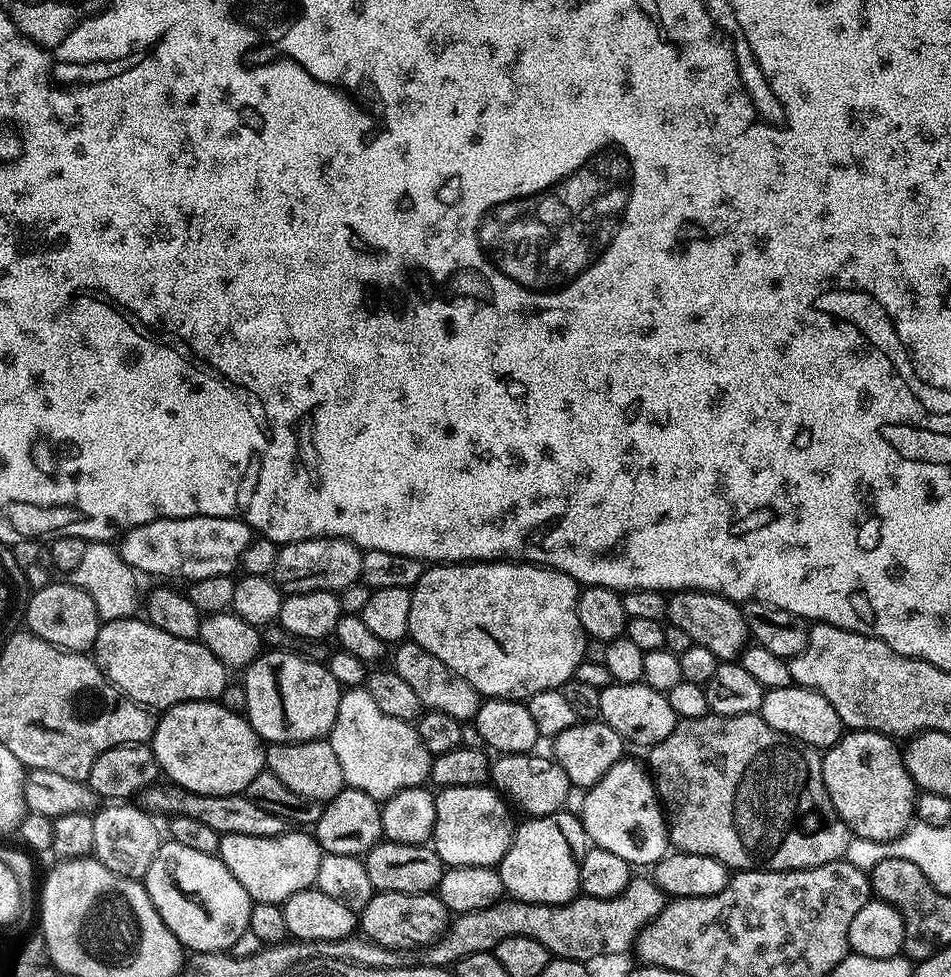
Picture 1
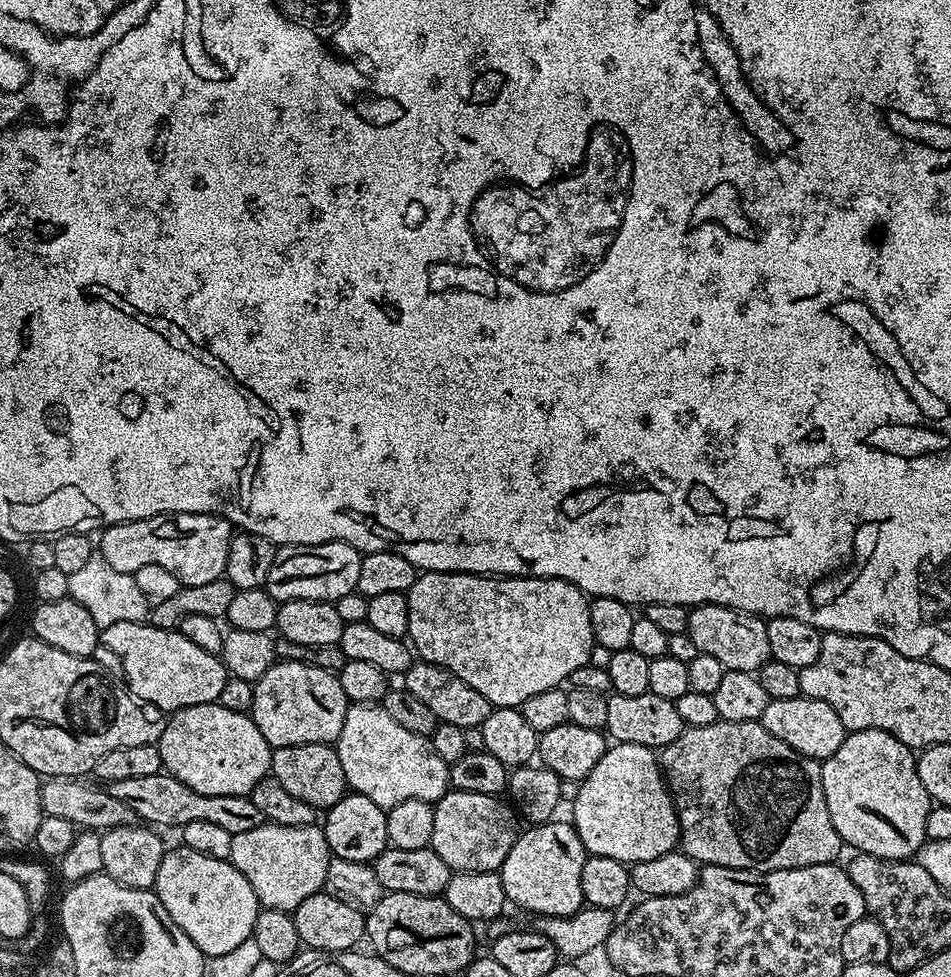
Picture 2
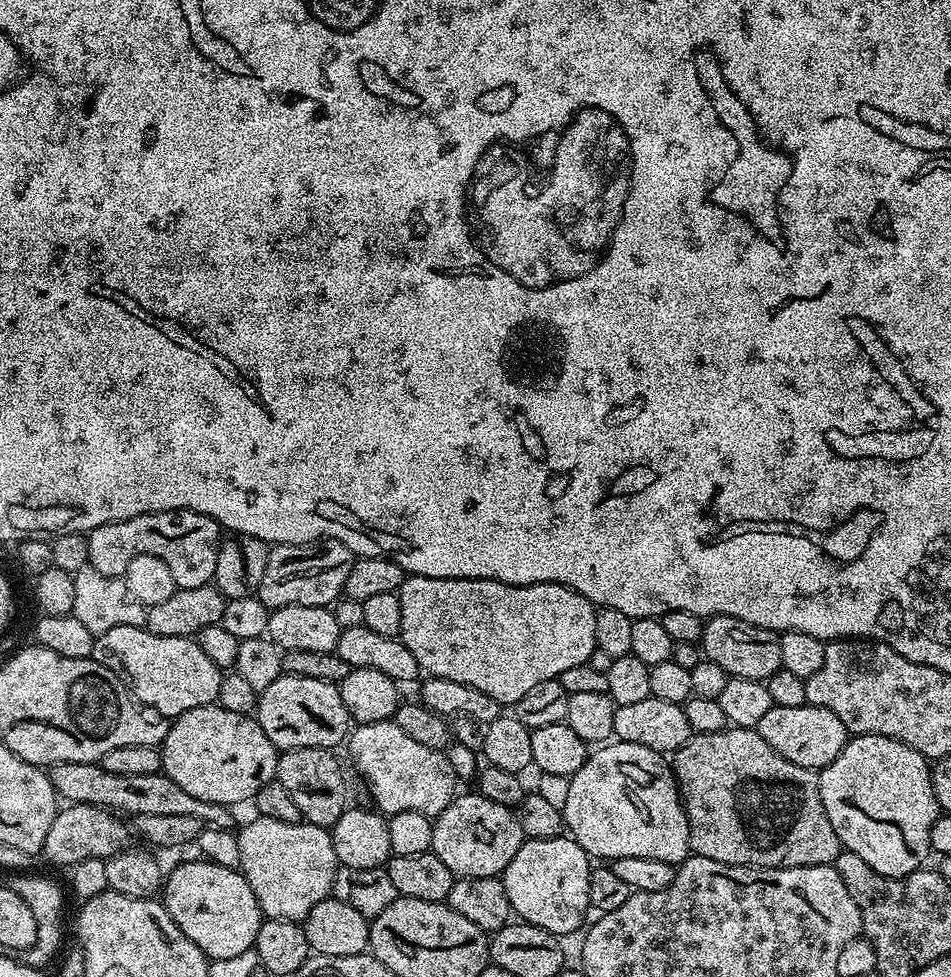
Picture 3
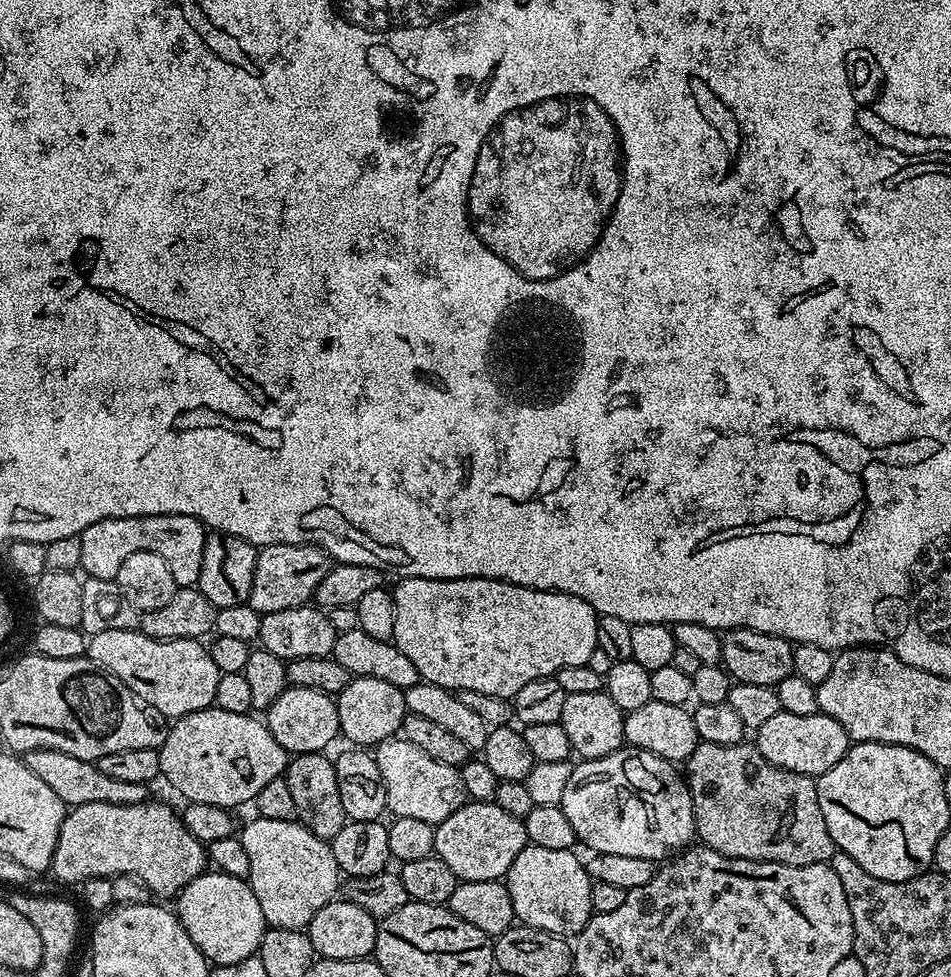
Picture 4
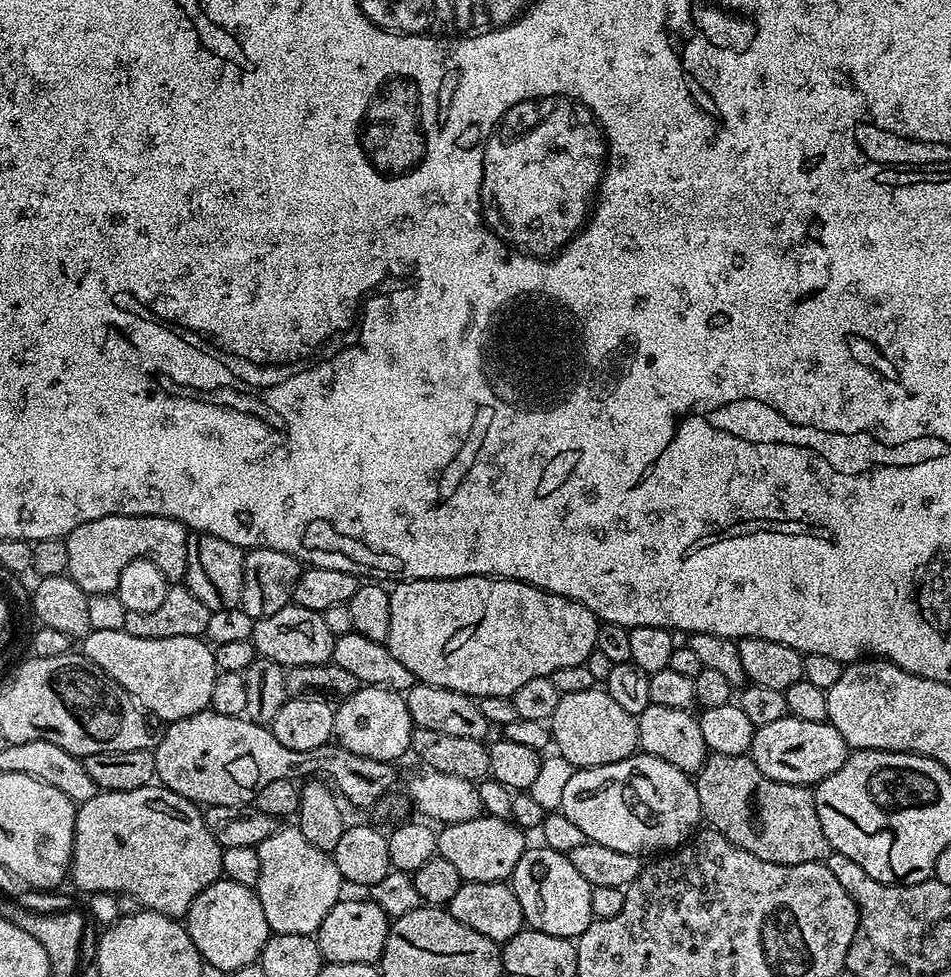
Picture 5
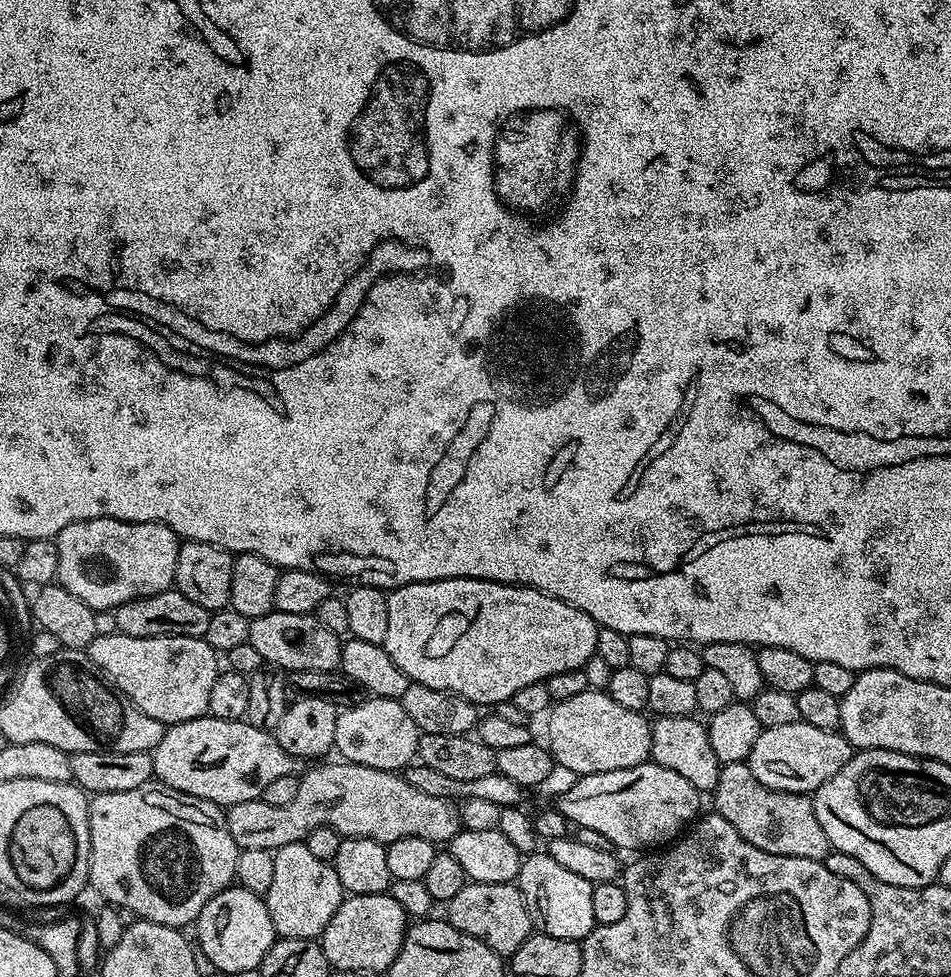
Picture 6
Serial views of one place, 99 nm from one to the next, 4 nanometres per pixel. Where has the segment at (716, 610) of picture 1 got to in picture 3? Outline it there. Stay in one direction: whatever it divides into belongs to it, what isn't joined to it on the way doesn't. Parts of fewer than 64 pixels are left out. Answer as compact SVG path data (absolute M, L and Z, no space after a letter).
M710 616L704 620L704 629L698 641L703 659L718 662L728 677L750 678L768 681L782 668L782 646L777 633L750 622L742 622L729 616Z

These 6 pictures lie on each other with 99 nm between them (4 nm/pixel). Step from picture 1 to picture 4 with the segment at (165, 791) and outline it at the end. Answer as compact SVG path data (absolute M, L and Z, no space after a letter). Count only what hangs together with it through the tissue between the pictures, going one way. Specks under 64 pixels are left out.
M39 748L33 752L25 752L22 756L24 765L39 780L46 782L54 794L65 806L89 804L90 802L108 802L110 804L143 804L149 799L149 785L138 782L122 782L119 778L110 778L110 774L102 774L95 763L74 758L70 754L62 754L56 750Z

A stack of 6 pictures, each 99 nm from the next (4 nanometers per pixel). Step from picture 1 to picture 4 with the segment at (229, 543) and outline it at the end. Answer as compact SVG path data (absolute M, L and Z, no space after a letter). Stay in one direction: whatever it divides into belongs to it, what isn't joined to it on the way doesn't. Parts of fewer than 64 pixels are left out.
M189 516L106 518L102 522L94 522L94 526L86 526L86 530L80 533L80 568L85 577L115 581L119 566L130 554L153 551L170 568L177 588L191 588L200 583L205 535L204 525Z

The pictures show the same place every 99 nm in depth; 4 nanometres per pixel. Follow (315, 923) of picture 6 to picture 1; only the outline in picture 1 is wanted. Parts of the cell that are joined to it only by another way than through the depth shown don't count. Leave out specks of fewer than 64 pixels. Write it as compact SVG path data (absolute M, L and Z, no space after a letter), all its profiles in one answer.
M286 830L280 836L258 838L250 834L226 834L220 838L219 858L242 882L242 890L257 904L283 905L298 890L315 885L322 849L308 830Z

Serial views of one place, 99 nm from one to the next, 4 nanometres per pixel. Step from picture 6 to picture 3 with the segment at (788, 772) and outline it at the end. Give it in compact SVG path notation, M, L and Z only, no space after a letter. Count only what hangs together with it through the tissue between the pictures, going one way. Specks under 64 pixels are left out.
M810 703L772 707L762 717L762 722L758 722L756 731L762 734L762 738L766 738L766 742L770 742L770 746L774 746L774 750L778 750L778 754L782 754L782 758L813 770L834 762L850 739L850 733L846 726L842 726L838 714L830 714L830 710Z

